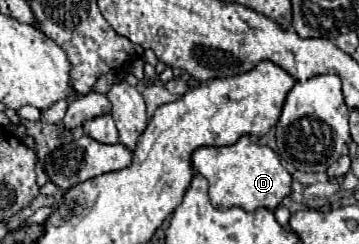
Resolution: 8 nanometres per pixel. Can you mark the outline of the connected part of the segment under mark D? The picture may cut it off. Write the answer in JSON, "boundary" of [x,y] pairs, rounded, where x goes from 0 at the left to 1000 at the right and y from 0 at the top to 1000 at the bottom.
{"boundary":[[[677,553],[655,594],[638,602],[549,611],[538,627],[538,693],[582,742],[582,816],[599,848],[671,848],[682,865],[744,848],[766,865],[777,832],[811,799],[816,725],[772,627],[744,594],[705,586],[694,553]]]}

